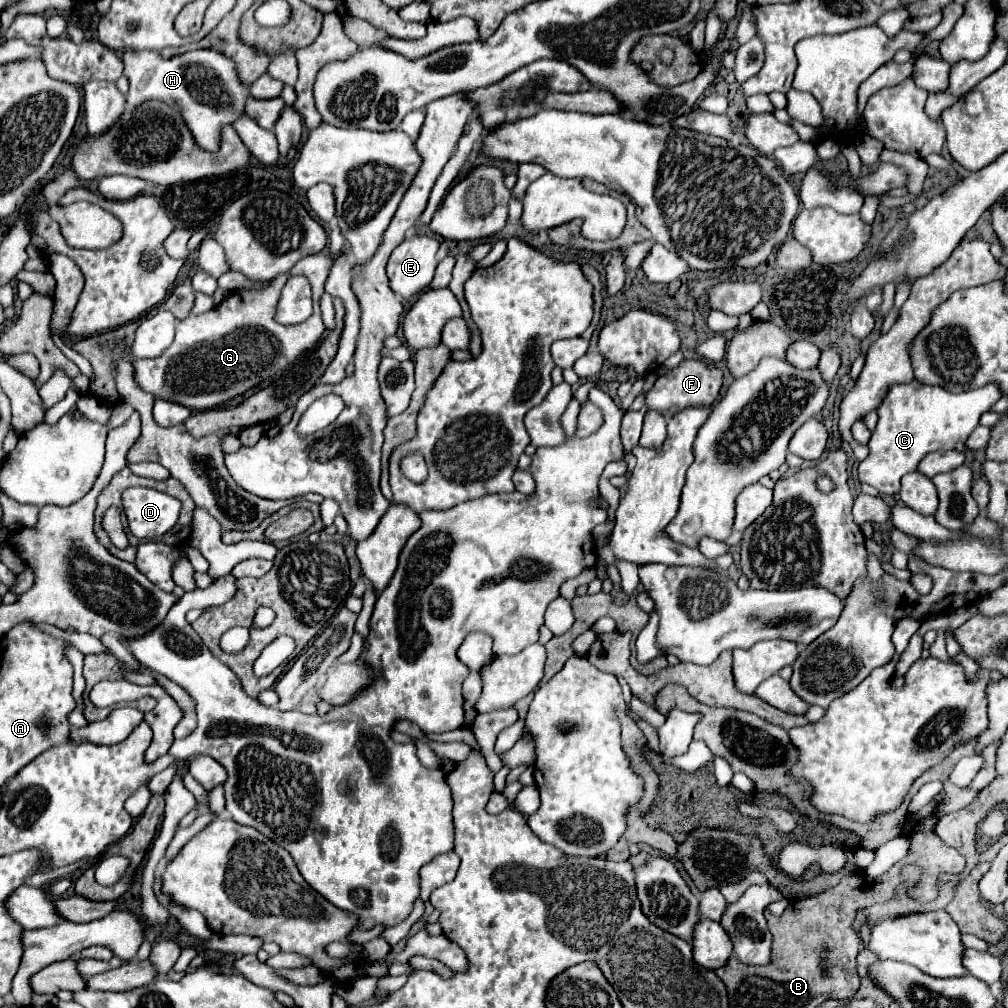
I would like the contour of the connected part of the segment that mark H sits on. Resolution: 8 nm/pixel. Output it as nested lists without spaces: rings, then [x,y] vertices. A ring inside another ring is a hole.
[[[128,49],[122,59],[124,75],[130,81],[128,105],[136,107],[146,99],[158,99],[168,105],[176,105],[176,109],[184,113],[184,121],[192,129],[198,145],[208,151],[218,149],[222,125],[232,123],[244,113],[248,87],[238,81],[234,63],[222,53],[216,53],[212,49],[198,49],[172,59],[164,59],[158,51]]]

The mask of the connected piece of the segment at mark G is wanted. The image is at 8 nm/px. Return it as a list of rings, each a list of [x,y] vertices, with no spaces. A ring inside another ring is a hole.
[[[324,253],[300,259],[290,273],[276,277],[262,289],[230,291],[228,297],[204,315],[186,317],[176,325],[174,343],[154,359],[134,361],[138,385],[160,399],[188,405],[194,411],[214,409],[232,397],[238,397],[260,381],[280,373],[302,351],[314,349],[326,327],[320,317],[320,295],[332,267],[332,257]],[[290,275],[304,275],[314,285],[314,313],[298,325],[280,325],[274,321],[274,309],[280,289]]]

